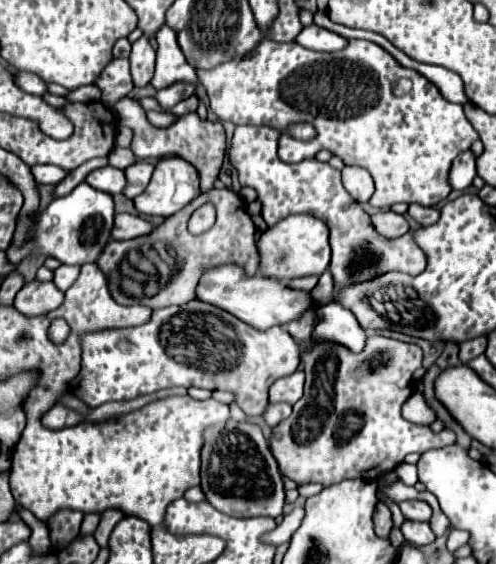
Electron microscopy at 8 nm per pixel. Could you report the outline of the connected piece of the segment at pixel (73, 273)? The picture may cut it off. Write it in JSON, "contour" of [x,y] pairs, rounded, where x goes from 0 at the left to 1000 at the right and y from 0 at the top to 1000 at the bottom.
{"contour":[[[119,472],[115,479],[111,479],[111,493],[107,493],[107,500],[111,500],[111,507],[119,507],[123,514],[135,514],[151,496],[155,496],[155,489],[159,489],[159,475],[155,472]]]}

